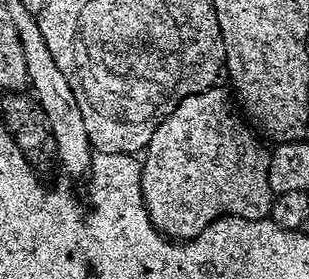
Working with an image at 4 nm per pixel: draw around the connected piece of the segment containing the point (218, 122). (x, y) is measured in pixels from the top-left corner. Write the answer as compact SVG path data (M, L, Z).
M215 87L184 99L158 128L156 135L152 135L152 143L144 154L142 190L150 218L158 232L175 243L194 241L224 217L264 221L271 216L276 200L270 186L271 154L268 149L266 153L267 146L236 108L235 98L227 93L222 87Z

